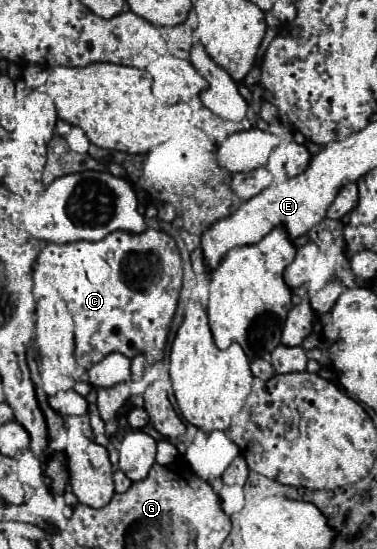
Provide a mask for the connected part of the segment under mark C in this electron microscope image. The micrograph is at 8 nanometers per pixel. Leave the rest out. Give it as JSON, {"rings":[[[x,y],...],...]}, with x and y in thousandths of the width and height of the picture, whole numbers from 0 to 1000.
{"rings":[[[390,417],[369,428],[305,421],[289,424],[273,439],[252,443],[236,439],[199,439],[172,446],[130,443],[103,461],[90,505],[101,505],[93,508],[93,517],[106,517],[90,519],[88,528],[95,559],[98,548],[114,541],[156,537],[172,545],[183,570],[194,574],[199,585],[199,654],[210,668],[236,672],[294,643],[321,643],[342,654],[358,650],[363,643],[379,643],[395,665],[427,654],[443,621],[443,599],[469,563],[485,508],[485,486],[469,446],[443,424],[411,417]]]}

